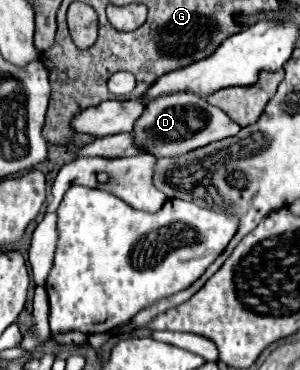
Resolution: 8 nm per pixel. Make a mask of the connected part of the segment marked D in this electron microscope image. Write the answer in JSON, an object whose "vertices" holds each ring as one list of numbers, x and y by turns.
{"vertices":[[190,91,160,95,146,105,140,123,134,127,134,139,140,147,146,147,148,153,156,157,174,157,180,153,188,153,192,149,204,147,208,143,234,137,242,127,234,123,220,107,210,105,204,97,194,95]]}

